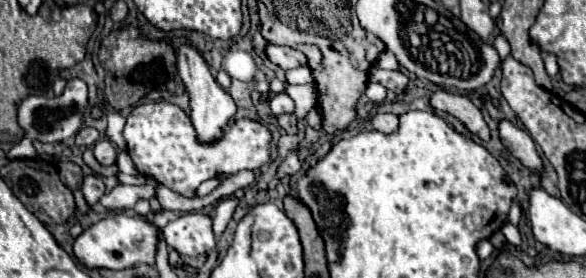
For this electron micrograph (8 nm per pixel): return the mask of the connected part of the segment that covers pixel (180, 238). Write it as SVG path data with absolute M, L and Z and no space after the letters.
M203 213L181 215L179 219L171 221L165 229L167 229L167 233L163 233L163 235L167 239L167 245L173 247L181 255L197 257L215 247L211 217L207 217Z

